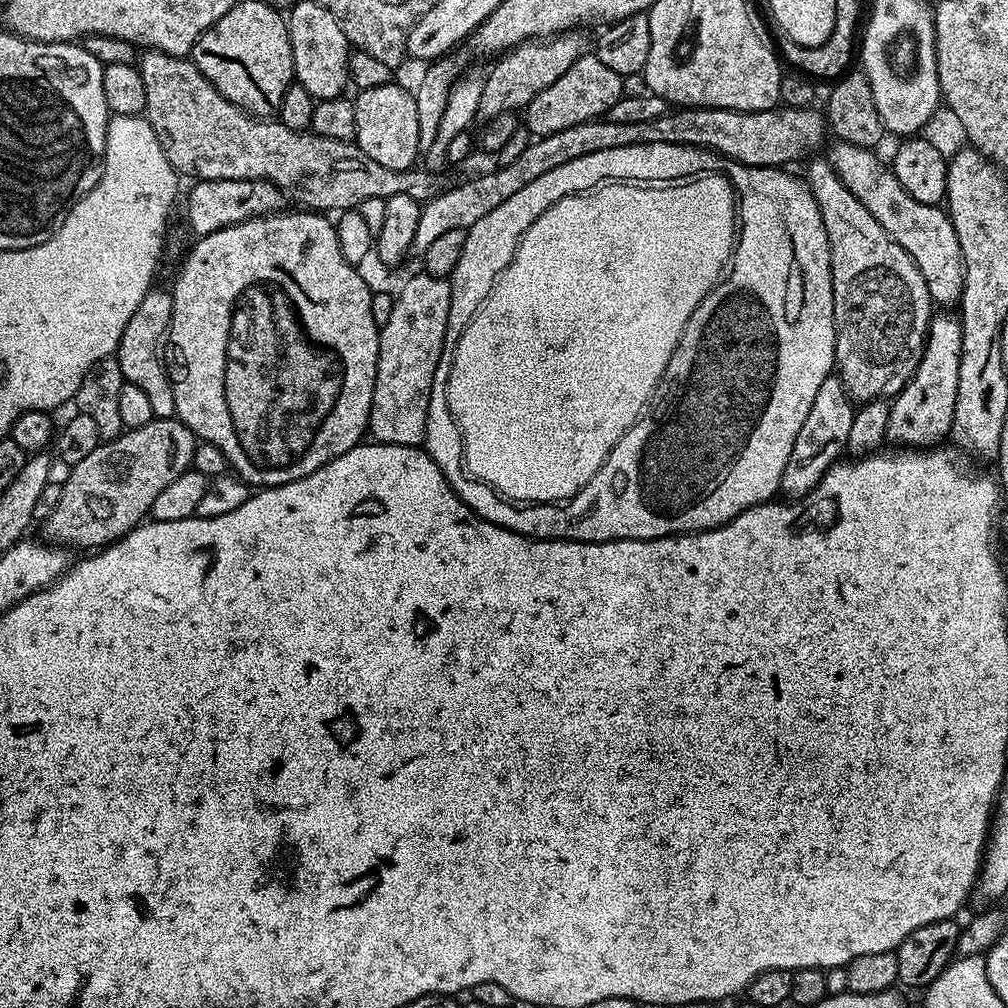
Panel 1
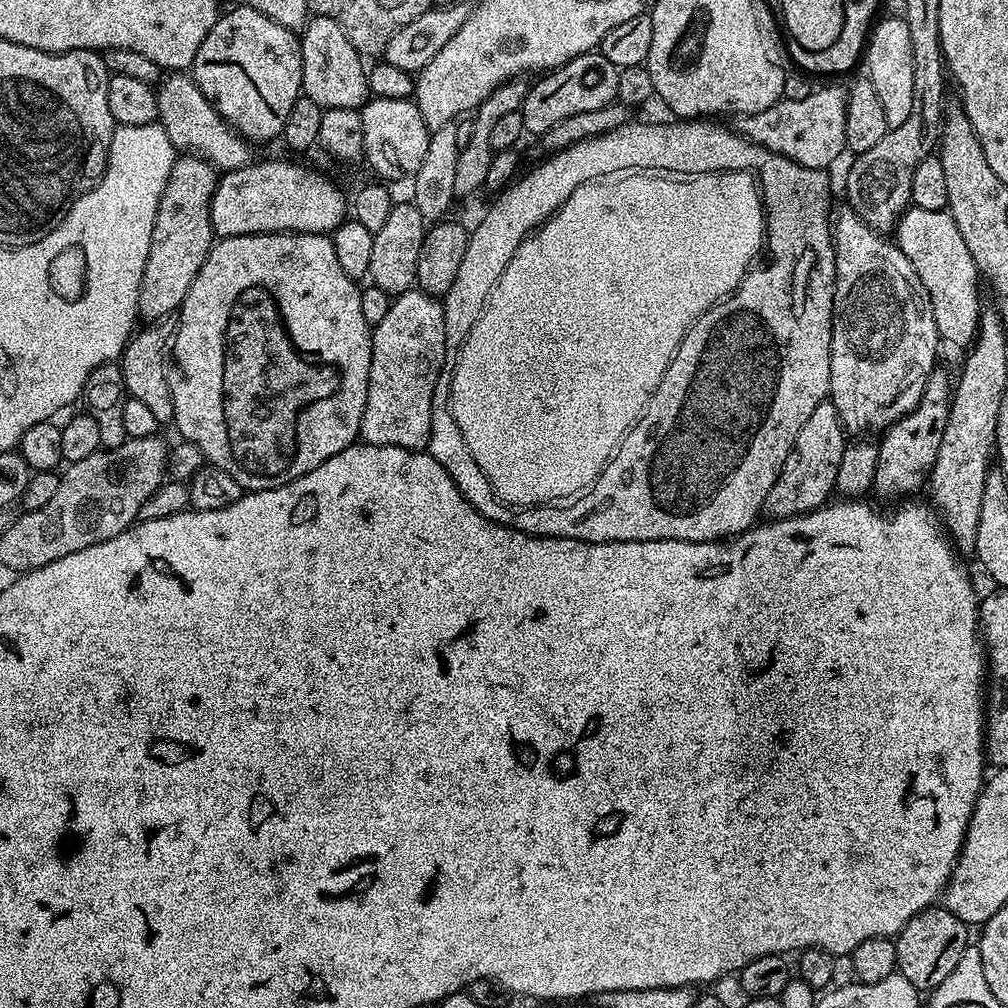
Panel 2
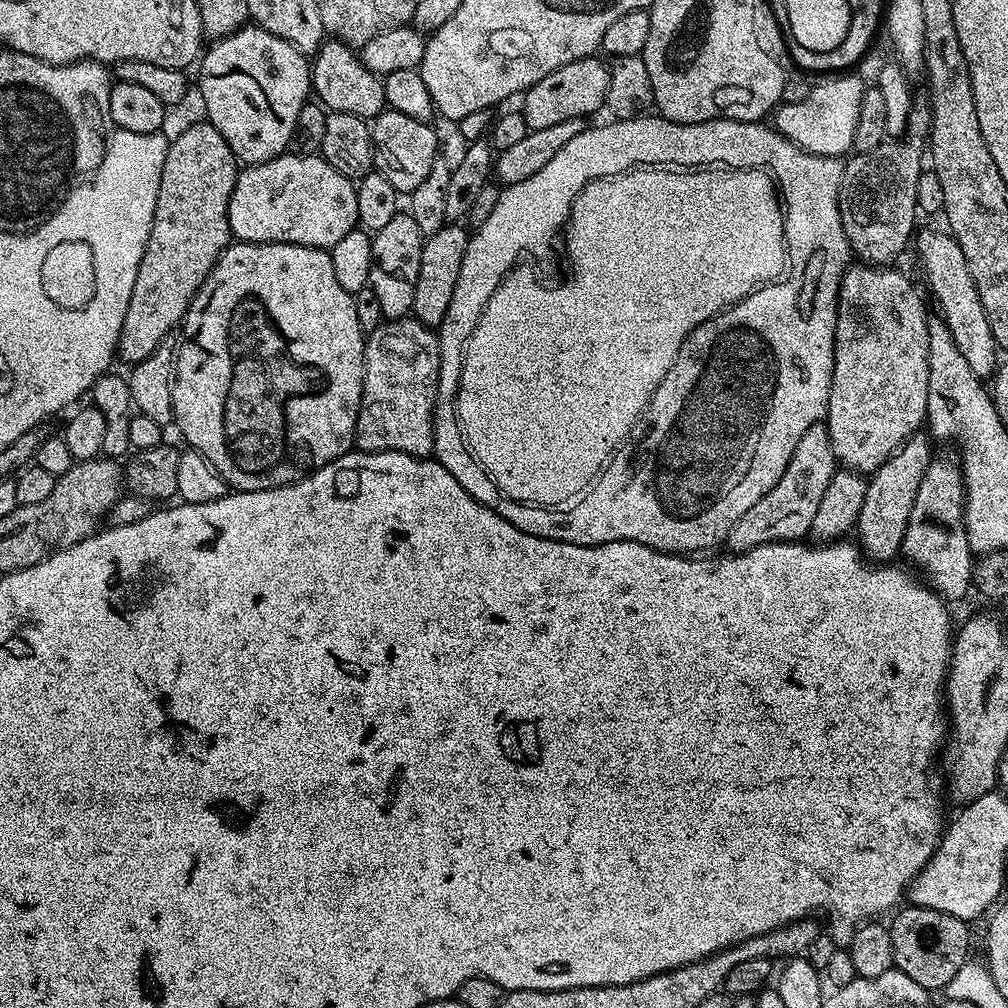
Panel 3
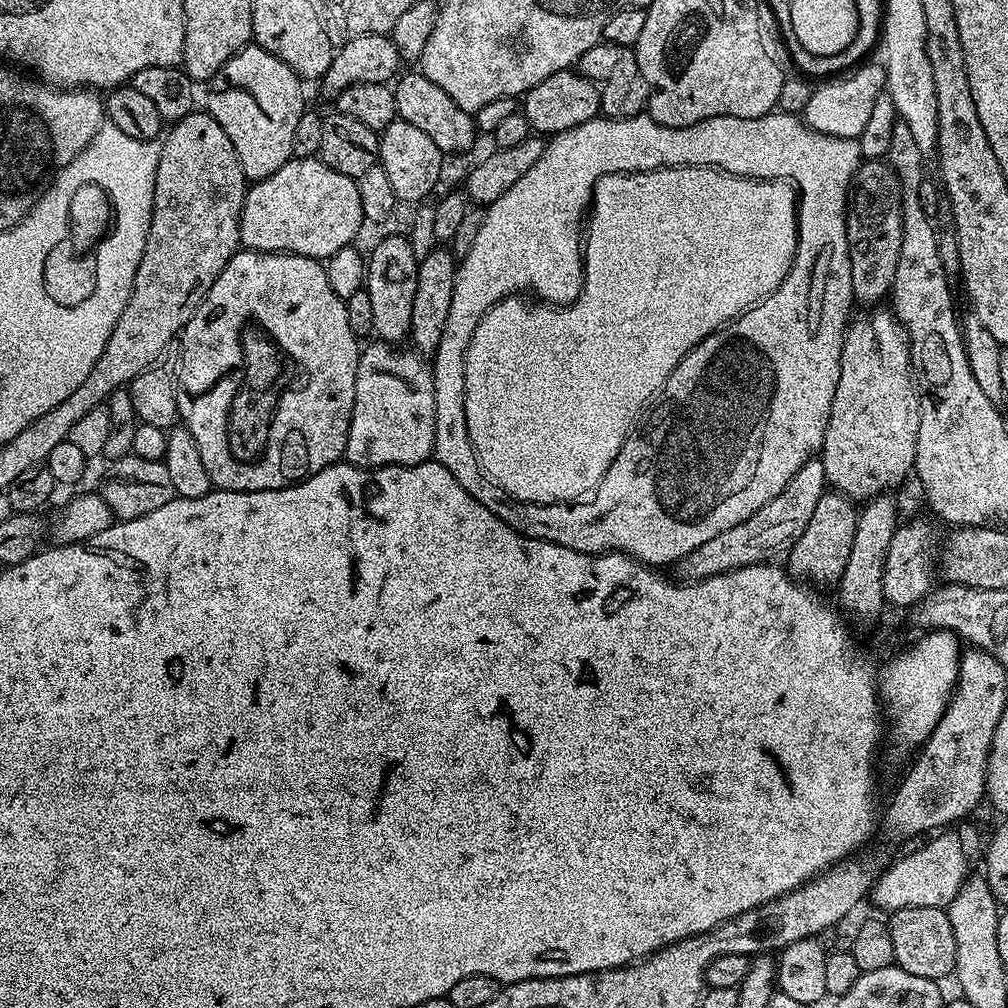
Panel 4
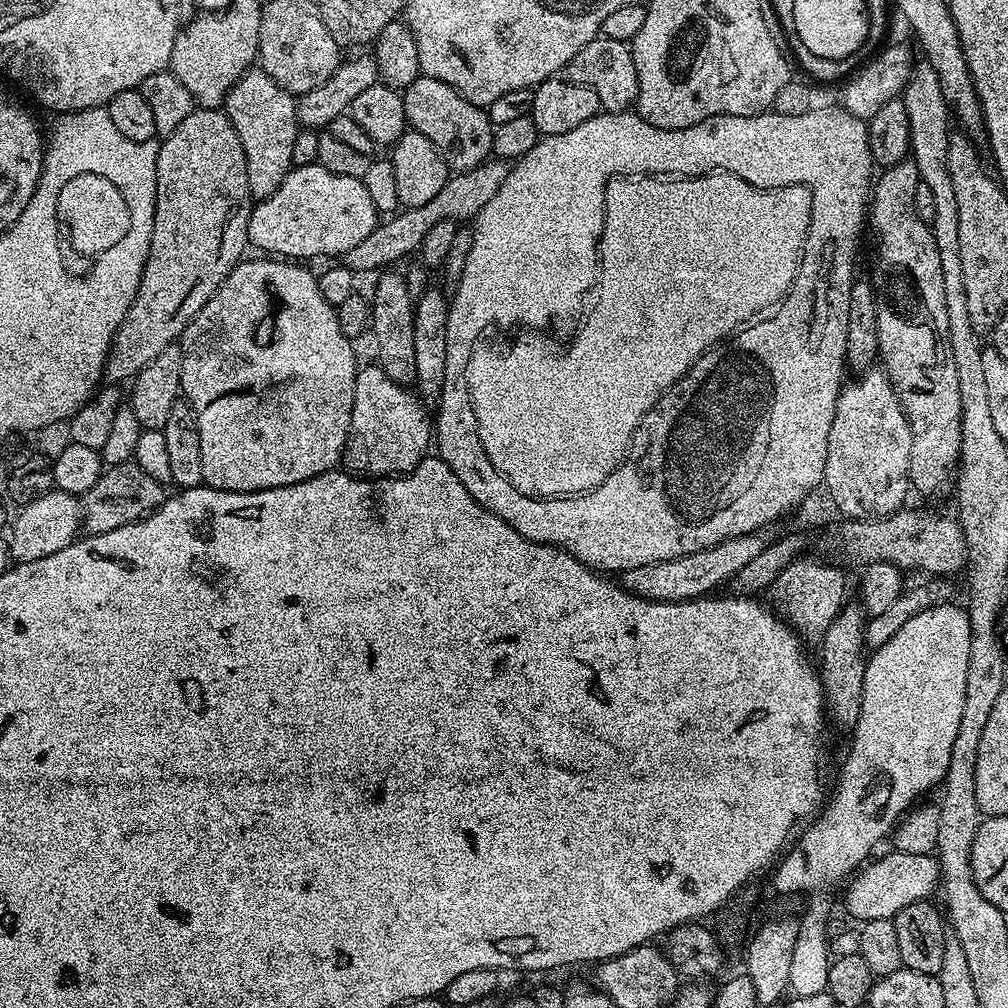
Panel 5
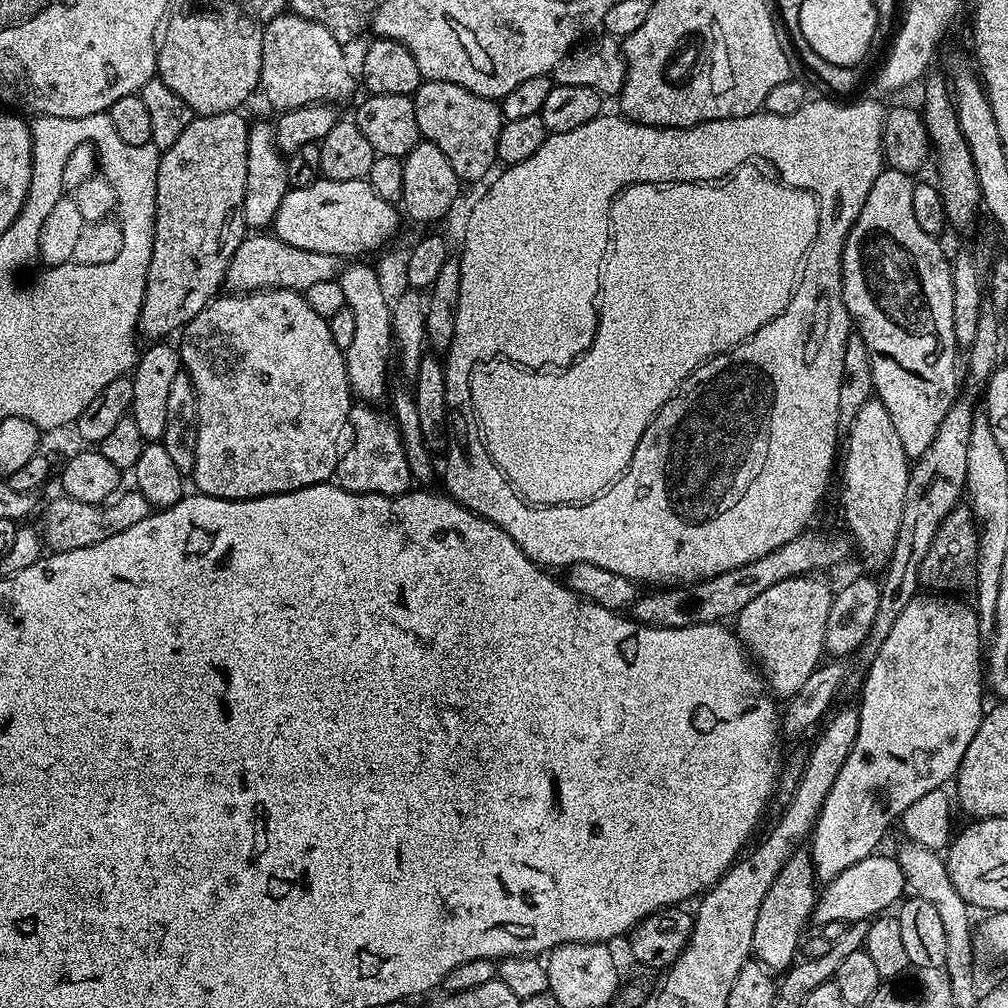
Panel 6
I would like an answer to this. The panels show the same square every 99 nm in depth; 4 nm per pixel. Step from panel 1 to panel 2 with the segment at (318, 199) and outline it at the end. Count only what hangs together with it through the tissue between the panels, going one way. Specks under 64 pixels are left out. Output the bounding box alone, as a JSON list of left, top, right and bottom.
[156,70,253,170]

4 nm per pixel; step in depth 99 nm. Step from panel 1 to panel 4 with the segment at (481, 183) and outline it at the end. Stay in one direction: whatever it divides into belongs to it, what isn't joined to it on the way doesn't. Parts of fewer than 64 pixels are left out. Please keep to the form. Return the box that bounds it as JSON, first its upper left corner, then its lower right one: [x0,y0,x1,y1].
[802,63,885,140]

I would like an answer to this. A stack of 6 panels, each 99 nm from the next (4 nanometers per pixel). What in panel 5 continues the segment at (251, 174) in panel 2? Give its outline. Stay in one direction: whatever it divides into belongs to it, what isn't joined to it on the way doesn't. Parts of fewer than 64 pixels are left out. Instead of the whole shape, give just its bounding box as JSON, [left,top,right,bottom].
[248,162,378,262]

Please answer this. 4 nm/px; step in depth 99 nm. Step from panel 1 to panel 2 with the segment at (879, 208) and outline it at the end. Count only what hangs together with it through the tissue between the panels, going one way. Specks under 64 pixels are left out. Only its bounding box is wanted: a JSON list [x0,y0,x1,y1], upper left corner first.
[894,206,982,345]

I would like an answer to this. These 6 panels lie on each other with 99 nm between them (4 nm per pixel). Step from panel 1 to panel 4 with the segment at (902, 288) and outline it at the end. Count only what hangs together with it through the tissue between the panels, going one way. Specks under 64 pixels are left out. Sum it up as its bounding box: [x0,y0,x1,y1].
[818,310,920,502]

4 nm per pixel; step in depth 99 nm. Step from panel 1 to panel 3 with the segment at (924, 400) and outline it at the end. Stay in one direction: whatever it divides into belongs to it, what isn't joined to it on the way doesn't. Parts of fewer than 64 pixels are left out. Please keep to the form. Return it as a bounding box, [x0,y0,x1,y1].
[854,435,934,562]

